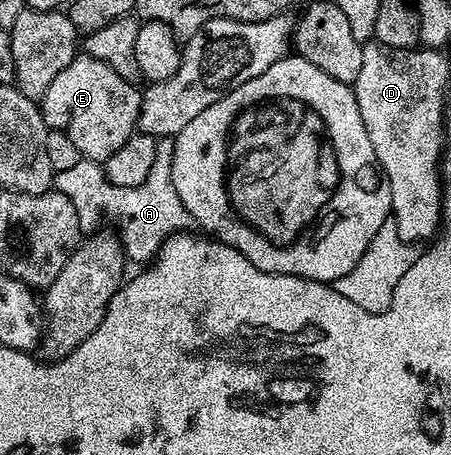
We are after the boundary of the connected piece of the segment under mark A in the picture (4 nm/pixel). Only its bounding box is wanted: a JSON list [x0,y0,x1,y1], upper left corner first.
[55,138,193,264]

